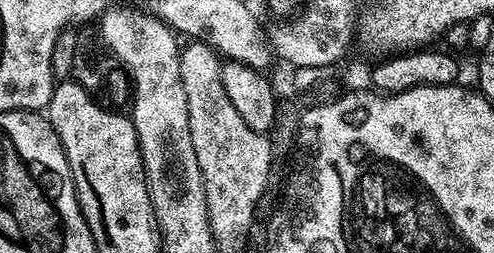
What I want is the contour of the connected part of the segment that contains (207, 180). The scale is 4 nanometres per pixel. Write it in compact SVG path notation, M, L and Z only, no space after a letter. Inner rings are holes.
M192 41L187 46L181 51L180 78L187 93L191 144L204 184L266 184L275 159L269 138L251 129L232 105L222 82L220 55L201 41Z

